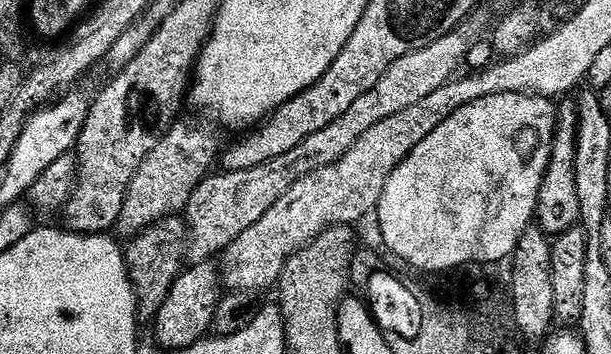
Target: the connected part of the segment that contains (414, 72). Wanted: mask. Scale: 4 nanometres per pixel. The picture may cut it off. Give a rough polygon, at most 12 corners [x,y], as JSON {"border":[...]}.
{"border":[[469,18],[394,61],[290,153],[212,173],[186,210],[192,263],[215,260],[302,177],[452,82],[485,34]]}

